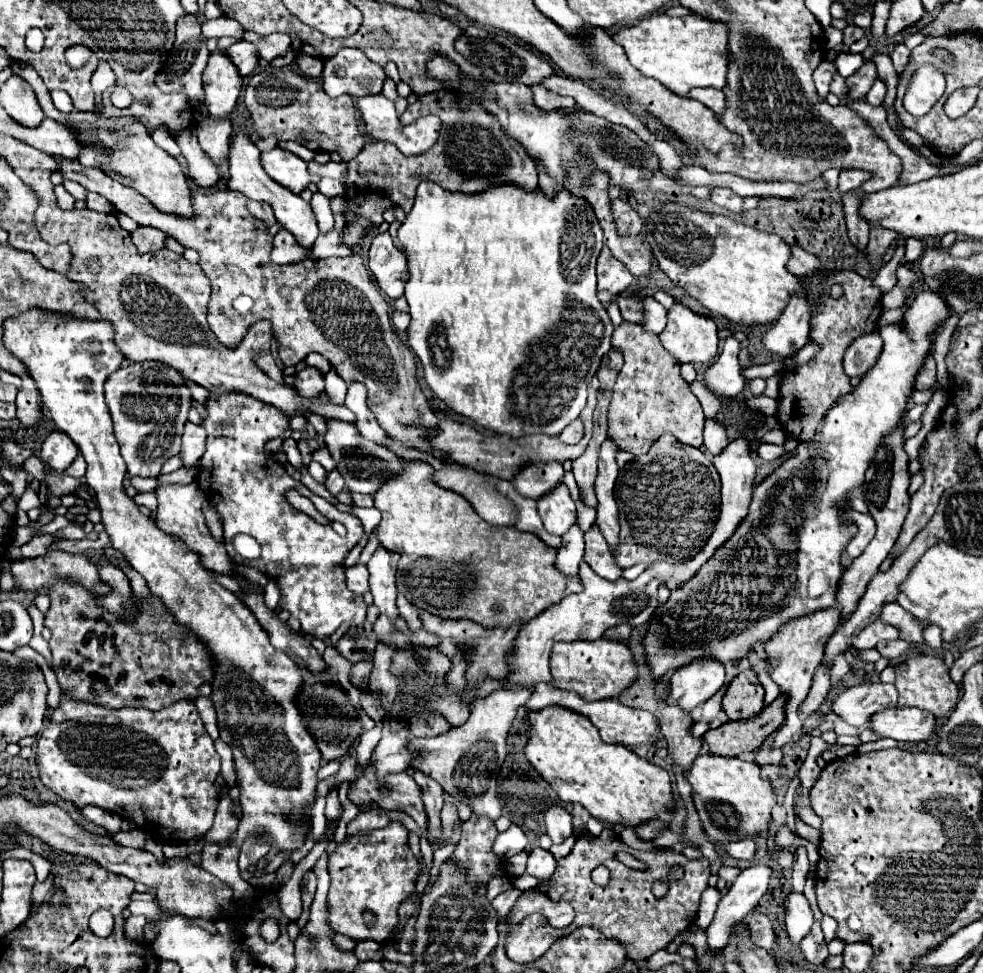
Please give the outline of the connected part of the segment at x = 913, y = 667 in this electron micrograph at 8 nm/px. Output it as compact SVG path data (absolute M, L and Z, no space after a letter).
M918 654L918 656L912 656L912 658L904 660L904 664L896 666L896 682L894 684L896 684L898 694L900 694L900 698L898 698L900 708L916 706L924 712L934 714L936 720L946 718L954 710L954 706L958 704L958 698L960 698L960 690L950 680L944 660L936 658L936 656Z

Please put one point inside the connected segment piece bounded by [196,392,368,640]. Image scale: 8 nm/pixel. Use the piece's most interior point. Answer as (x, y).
(247, 487)

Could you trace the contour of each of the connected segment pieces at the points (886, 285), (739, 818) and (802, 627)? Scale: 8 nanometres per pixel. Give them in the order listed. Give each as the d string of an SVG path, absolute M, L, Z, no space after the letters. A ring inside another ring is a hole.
M900 236L896 240L896 248L894 248L894 256L890 262L886 262L880 270L878 276L874 278L874 284L878 284L878 288L882 288L882 292L888 292L894 286L896 280L896 268L900 264L900 260L904 260L904 238Z
M700 754L694 768L686 774L692 786L692 798L698 808L702 826L712 842L734 842L744 838L758 838L772 822L772 808L776 806L776 792L770 780L762 778L756 762L740 758L722 758Z
M826 608L826 612L816 612L814 616L806 616L806 620L796 620L794 624L786 624L778 636L774 636L770 642L766 642L766 662L768 662L768 674L778 684L780 692L786 698L786 720L779 728L773 749L781 748L786 743L796 742L802 735L802 722L798 717L798 706L802 704L804 696L810 690L812 676L816 668L822 662L822 652L832 636L832 632L838 626L838 608Z

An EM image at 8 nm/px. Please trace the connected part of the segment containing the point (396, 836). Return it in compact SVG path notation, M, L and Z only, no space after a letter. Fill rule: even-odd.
M390 822L386 828L348 836L342 844L334 848L328 856L328 872L332 878L328 892L330 926L352 938L352 940L376 940L386 942L390 928L398 924L398 904L410 896L410 880L418 876L418 860L406 844L408 830L400 822ZM372 910L376 914L376 924L368 928L362 920L362 912Z

